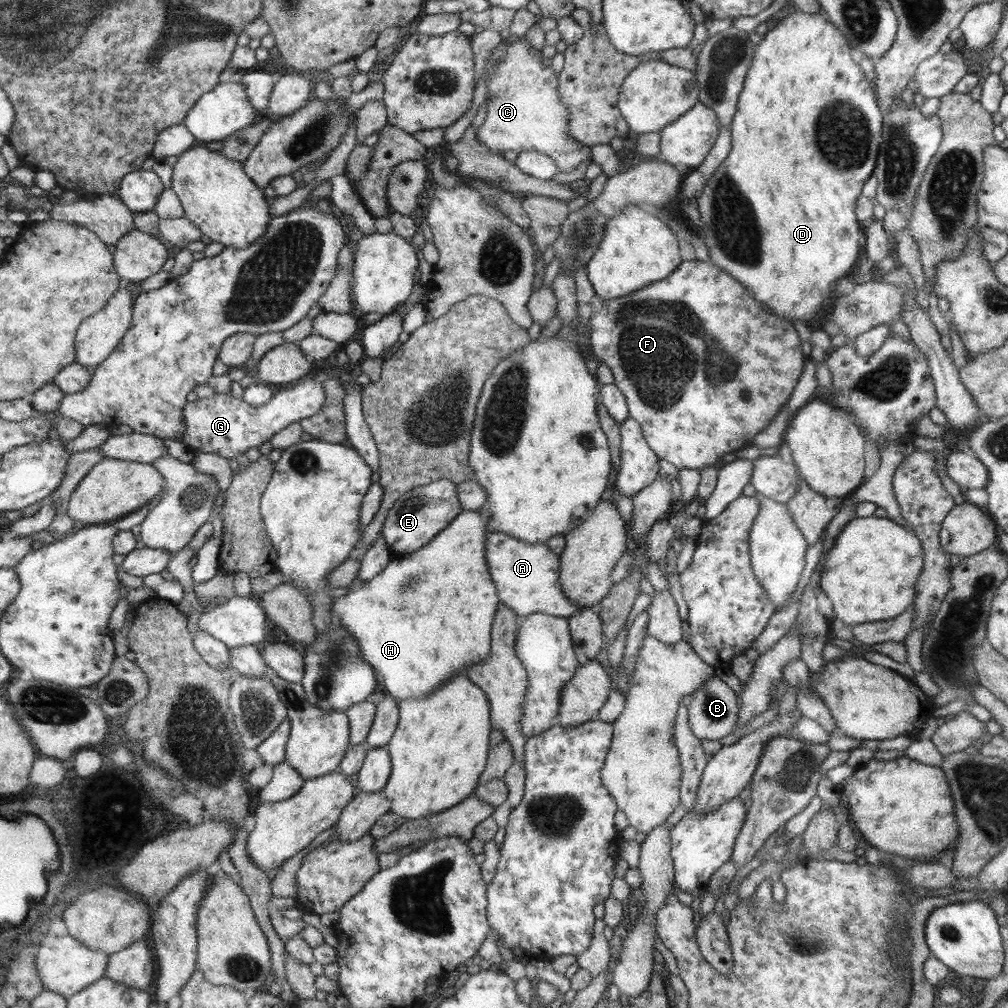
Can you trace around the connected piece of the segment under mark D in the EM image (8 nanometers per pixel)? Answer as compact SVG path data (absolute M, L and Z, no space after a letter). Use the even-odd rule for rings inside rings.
M800 10L788 14L772 30L762 35L748 69L742 90L738 97L737 112L733 116L730 130L732 145L726 160L708 179L702 194L697 198L702 229L697 230L710 254L710 262L721 271L735 278L754 299L759 300L769 311L788 320L814 320L824 306L824 300L831 299L834 290L832 282L848 277L863 257L865 233L857 219L856 201L862 195L864 182L873 175L880 144L882 143L882 112L876 102L875 92L867 81L864 71L851 57L850 44L846 37L820 13L805 13ZM818 128L824 128L824 144L818 138Z

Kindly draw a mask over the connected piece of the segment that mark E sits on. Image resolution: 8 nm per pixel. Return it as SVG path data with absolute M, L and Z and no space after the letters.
M449 478L435 480L400 496L385 518L381 536L394 555L412 554L426 546L441 530L444 530L462 512L458 500L457 485Z

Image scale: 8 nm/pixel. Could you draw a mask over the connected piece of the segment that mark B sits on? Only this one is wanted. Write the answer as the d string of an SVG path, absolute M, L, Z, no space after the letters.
M716 675L693 693L687 708L692 734L702 740L720 740L734 732L738 723L739 699L734 690Z

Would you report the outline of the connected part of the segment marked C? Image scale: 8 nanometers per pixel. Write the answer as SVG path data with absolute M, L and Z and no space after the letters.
M523 37L510 39L506 48L503 58L493 60L493 50L487 59L487 115L478 129L478 141L496 152L515 150L518 153L546 153L558 166L558 175L562 178L591 158L590 147L570 136L570 113L560 101L557 89L559 77L542 57L542 49L531 50Z

